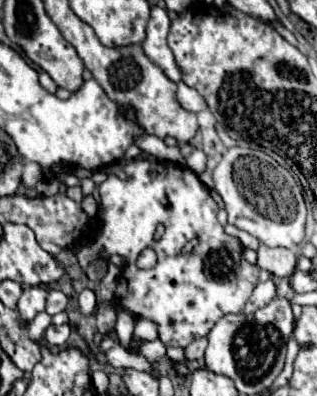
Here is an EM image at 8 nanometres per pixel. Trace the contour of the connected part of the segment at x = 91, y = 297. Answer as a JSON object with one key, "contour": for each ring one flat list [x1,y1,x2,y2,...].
{"contour":[[84,289,78,295,78,306,85,316,94,314,97,308,97,300,95,293,90,289]]}

